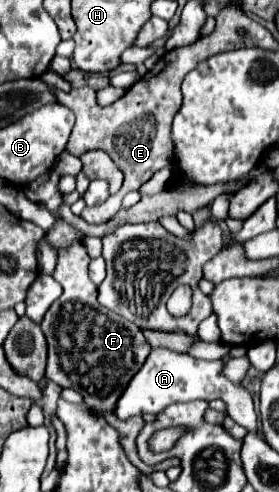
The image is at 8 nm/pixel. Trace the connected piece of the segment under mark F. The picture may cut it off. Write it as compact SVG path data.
M74 242L70 248L60 250L58 254L58 264L52 278L62 286L62 296L50 306L50 310L46 312L40 324L48 340L46 378L56 382L62 388L74 388L76 392L82 394L84 402L90 408L96 408L98 412L102 412L106 420L120 432L120 442L130 462L138 470L152 474L156 470L168 470L170 466L178 466L180 464L178 458L168 458L156 466L144 464L136 448L136 438L138 438L138 432L144 428L144 420L130 418L122 422L112 414L118 396L122 394L126 384L132 380L134 372L142 368L152 348L146 342L142 330L134 322L118 314L112 314L108 308L98 304L96 286L88 278L88 264L90 264L90 258L86 254L86 248L80 242Z

